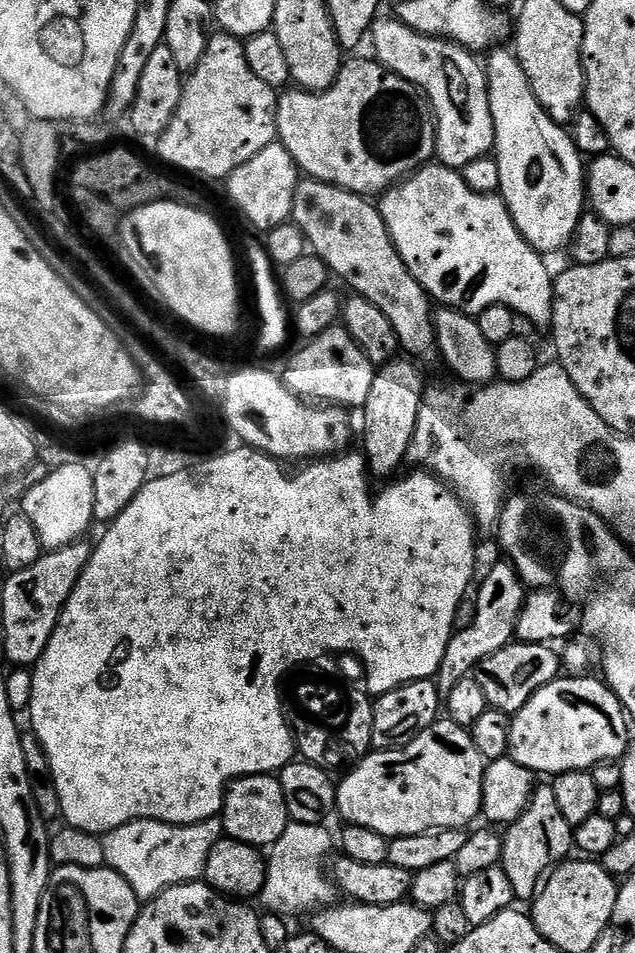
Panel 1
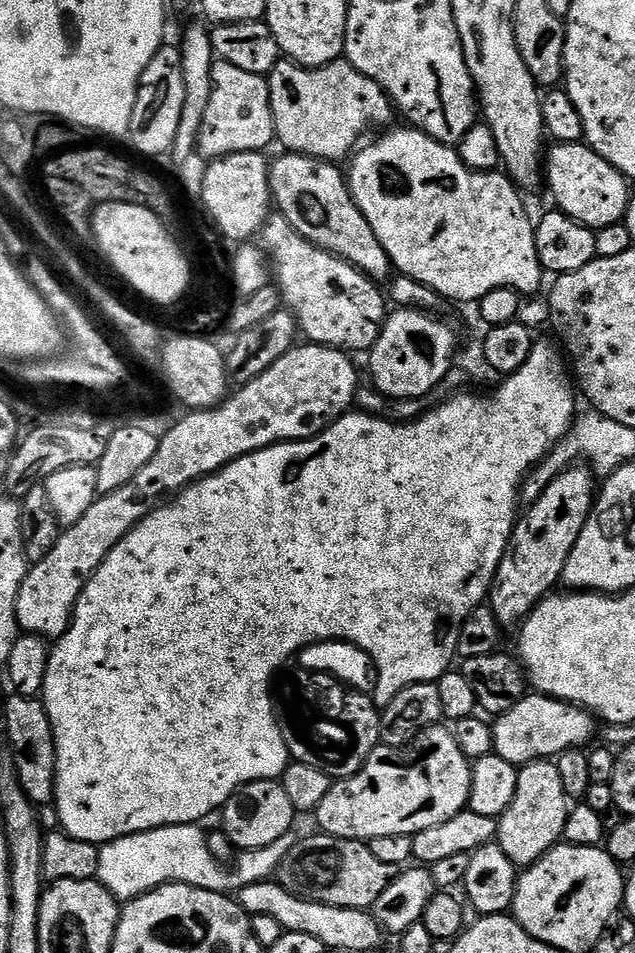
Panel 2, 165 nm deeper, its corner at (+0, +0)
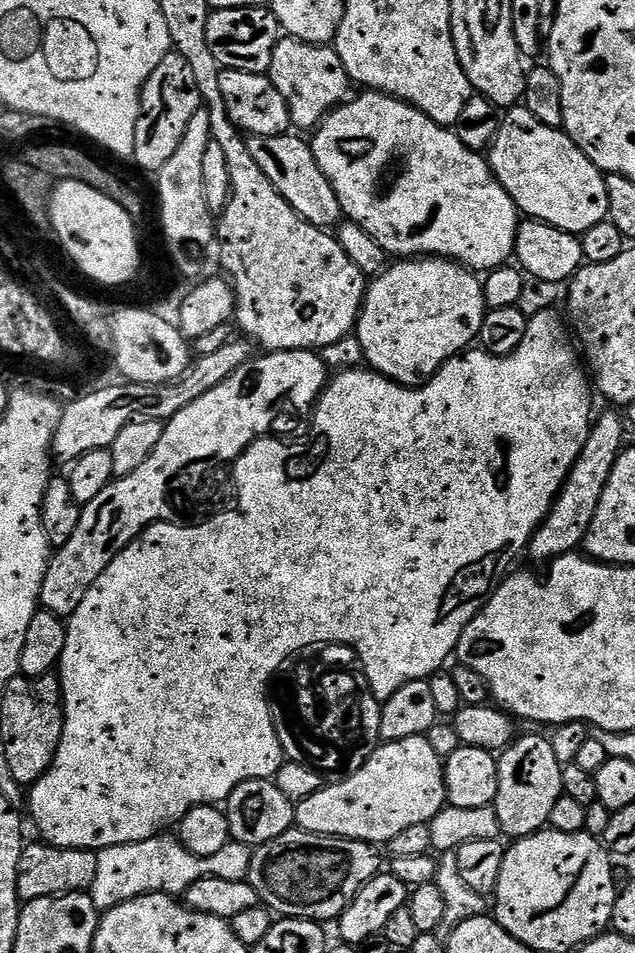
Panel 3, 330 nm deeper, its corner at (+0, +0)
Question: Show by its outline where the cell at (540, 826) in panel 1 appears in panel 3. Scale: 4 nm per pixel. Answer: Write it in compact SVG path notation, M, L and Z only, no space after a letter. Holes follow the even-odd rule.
M547 735L513 739L499 753L498 794L494 807L498 814L500 831L505 837L533 836L534 833L547 829L554 802L558 802L558 798L563 795L562 766Z

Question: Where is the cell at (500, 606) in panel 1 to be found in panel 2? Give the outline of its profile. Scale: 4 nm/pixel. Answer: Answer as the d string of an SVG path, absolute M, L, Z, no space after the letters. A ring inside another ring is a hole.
M569 466L545 486L537 500L527 505L528 513L517 519L486 601L501 629L523 625L540 601L555 589L552 587L561 583L566 558L570 558L570 550L574 550L574 542L578 542L578 534L582 534L582 526L586 526L592 513L598 492L595 482L591 468Z

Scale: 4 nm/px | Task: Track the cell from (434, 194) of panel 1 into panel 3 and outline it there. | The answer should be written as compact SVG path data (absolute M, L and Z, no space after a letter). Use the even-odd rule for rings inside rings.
M371 90L361 91L361 96L353 95L351 99L333 108L325 116L324 121L315 129L310 143L312 153L330 186L334 186L334 194L338 194L340 211L351 223L362 226L378 246L382 246L385 252L396 258L443 258L454 260L458 264L471 268L477 274L487 274L494 268L505 267L513 259L516 250L516 231L522 223L521 213L518 211L515 202L506 194L506 190L496 181L487 159L481 153L462 146L460 139L456 137L451 127L435 124L429 116L422 114L412 104L405 100L395 100L393 96L385 96L383 92Z

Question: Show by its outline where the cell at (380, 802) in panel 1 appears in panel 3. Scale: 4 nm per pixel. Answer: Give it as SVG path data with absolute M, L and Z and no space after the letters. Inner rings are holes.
M427 735L381 743L372 757L352 776L319 788L296 804L295 827L319 836L341 836L387 845L406 826L427 824L446 807L444 761L434 754Z

